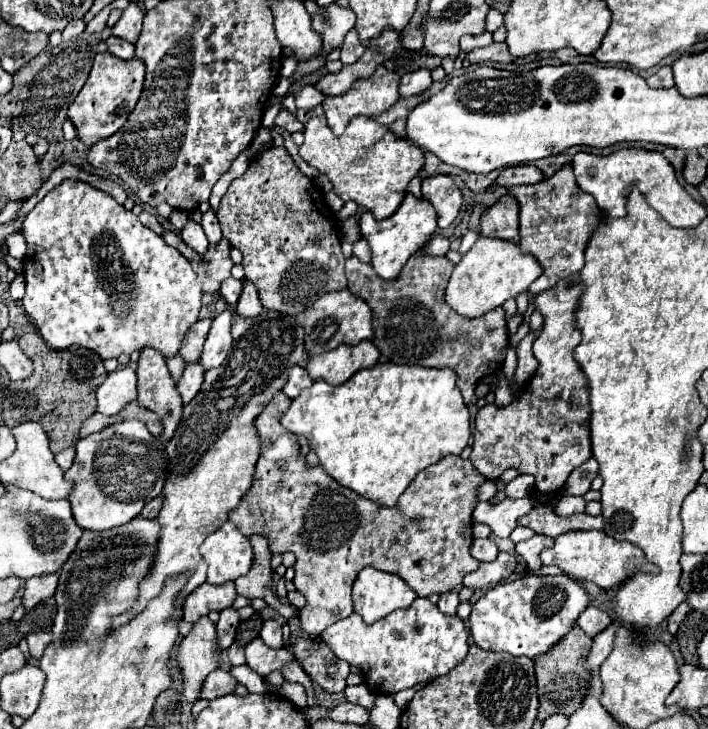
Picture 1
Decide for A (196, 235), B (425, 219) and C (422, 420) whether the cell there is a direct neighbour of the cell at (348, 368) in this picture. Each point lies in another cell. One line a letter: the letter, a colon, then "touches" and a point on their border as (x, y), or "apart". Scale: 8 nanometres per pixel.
A: apart
B: apart
C: touches (347, 379)

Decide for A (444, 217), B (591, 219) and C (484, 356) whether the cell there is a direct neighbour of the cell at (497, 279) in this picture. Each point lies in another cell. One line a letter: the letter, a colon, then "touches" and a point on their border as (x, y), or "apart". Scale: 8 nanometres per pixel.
A: apart
B: touches (536, 259)
C: touches (457, 311)

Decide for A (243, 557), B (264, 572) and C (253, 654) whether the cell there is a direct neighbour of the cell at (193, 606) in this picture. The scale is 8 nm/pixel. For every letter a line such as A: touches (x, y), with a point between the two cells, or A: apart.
A: touches (218, 585)
B: touches (235, 587)
C: apart

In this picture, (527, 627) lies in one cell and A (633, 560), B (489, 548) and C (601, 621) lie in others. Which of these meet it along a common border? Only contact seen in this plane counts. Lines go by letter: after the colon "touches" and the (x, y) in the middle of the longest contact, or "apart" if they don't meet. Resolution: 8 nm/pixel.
A: touches (569, 576)
B: apart
C: touches (581, 613)

